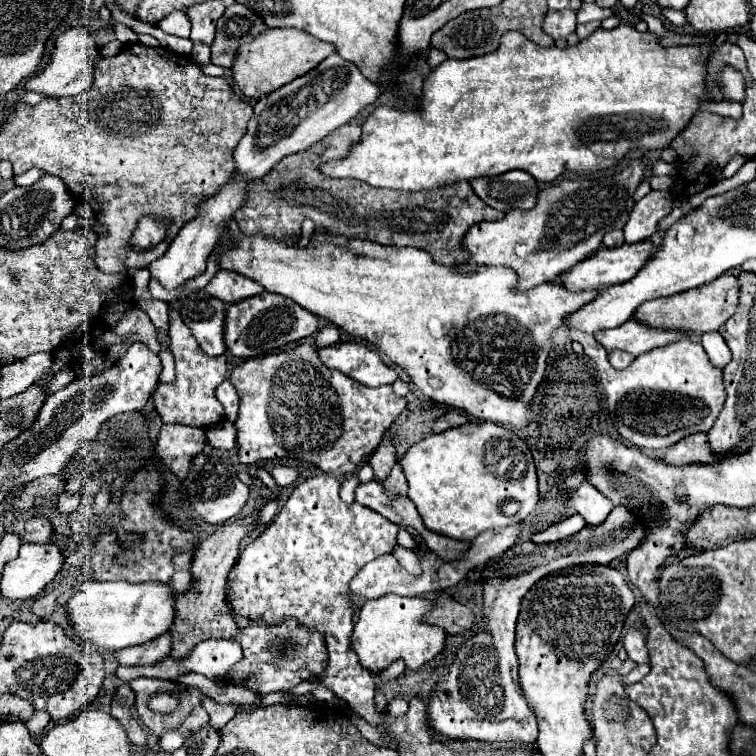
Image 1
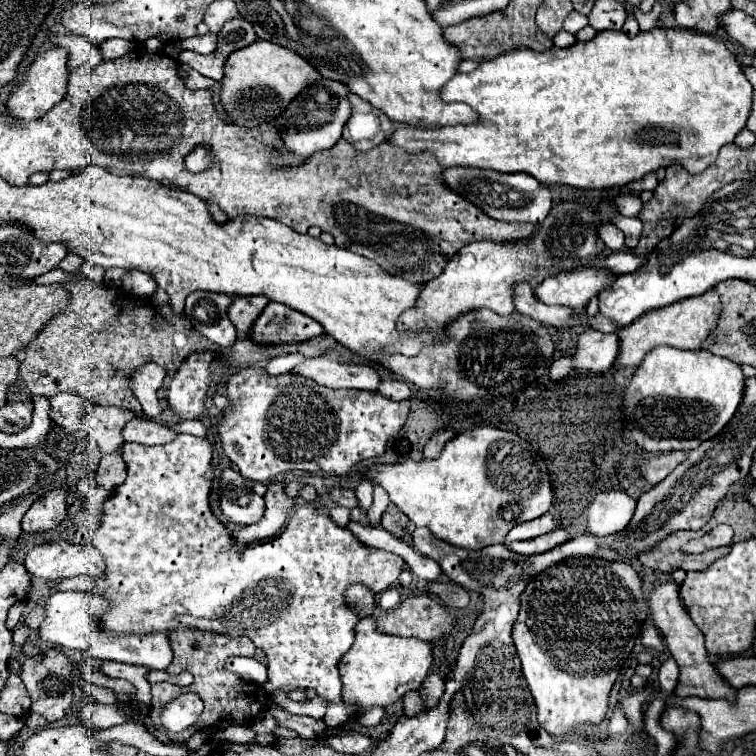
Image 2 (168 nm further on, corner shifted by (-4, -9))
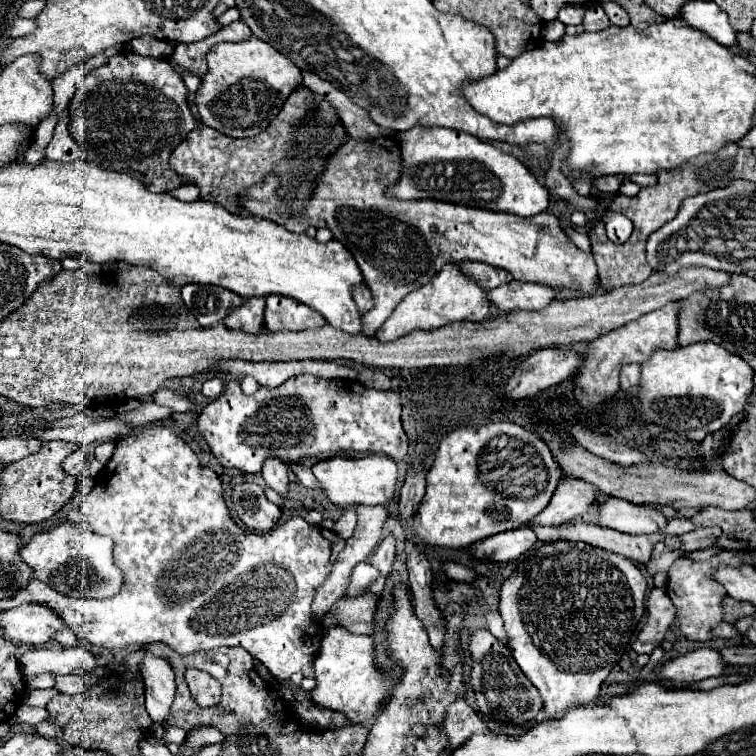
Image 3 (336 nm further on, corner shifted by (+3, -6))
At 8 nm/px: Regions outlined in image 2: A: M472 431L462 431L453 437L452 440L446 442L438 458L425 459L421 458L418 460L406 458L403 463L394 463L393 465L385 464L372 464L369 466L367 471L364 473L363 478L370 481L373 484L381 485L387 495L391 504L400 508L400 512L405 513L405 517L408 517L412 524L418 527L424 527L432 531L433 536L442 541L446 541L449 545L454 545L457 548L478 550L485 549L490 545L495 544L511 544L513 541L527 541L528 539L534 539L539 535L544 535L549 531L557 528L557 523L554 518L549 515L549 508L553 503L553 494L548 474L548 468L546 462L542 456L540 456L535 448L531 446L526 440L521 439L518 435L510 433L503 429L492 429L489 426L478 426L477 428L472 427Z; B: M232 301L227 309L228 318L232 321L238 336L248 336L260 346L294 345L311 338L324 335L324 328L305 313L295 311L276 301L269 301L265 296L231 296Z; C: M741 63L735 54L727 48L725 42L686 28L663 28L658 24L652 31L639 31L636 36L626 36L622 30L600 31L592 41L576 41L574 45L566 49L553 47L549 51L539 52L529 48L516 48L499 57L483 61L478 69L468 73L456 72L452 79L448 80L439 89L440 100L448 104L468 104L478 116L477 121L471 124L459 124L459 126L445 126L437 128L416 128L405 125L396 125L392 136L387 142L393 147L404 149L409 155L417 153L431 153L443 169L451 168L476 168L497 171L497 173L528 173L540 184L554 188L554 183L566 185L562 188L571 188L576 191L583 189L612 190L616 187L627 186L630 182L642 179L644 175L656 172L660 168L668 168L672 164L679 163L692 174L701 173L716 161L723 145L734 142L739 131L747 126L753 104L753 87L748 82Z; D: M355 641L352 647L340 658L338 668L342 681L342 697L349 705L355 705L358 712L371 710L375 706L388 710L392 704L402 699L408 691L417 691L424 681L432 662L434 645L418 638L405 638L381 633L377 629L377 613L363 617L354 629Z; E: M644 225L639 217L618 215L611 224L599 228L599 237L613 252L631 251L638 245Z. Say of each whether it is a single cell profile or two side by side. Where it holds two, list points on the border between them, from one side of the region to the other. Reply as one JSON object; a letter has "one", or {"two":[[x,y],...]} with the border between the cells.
{"A":{"two":[[548,512],[531,520],[516,524],[505,535],[503,543]]},"B":{"two":[[269,301],[251,323],[247,335]]},"C":"one","D":"one","E":{"two":[[611,224],[614,224],[624,235],[624,246],[626,248]]}}

